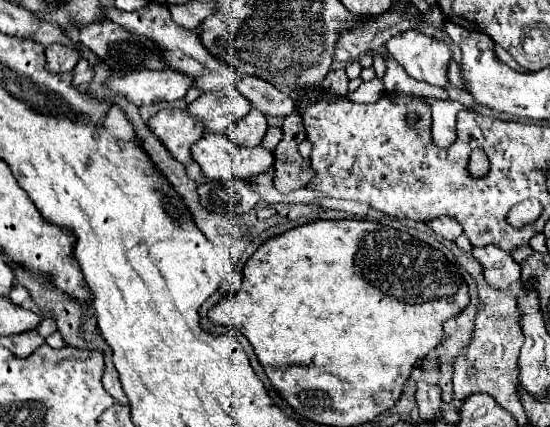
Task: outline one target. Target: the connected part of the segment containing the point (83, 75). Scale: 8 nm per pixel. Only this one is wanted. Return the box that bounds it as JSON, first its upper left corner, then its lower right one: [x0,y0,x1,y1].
[73,61,93,87]

